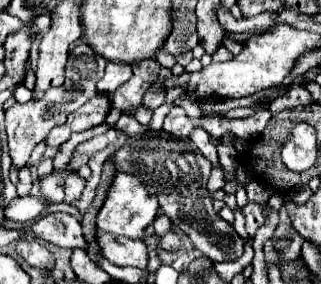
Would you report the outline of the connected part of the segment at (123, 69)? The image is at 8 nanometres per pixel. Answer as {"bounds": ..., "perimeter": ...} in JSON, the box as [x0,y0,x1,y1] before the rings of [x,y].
{"bounds":[96,62,132,96],"perimeter":[[[108,62],[106,66],[106,74],[98,80],[96,88],[98,88],[98,94],[106,94],[110,96],[120,84],[128,82],[132,76],[132,68],[128,64],[114,64],[114,62]]]}

